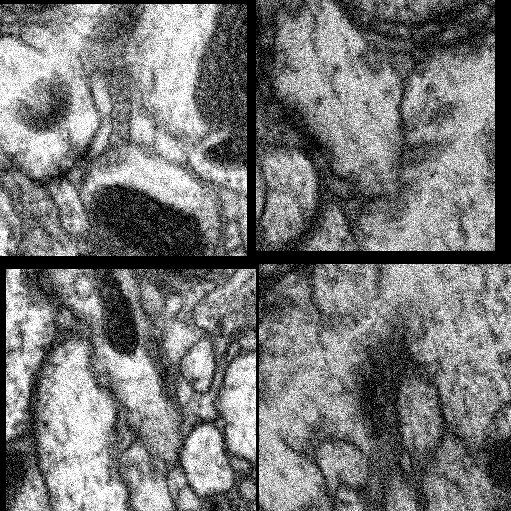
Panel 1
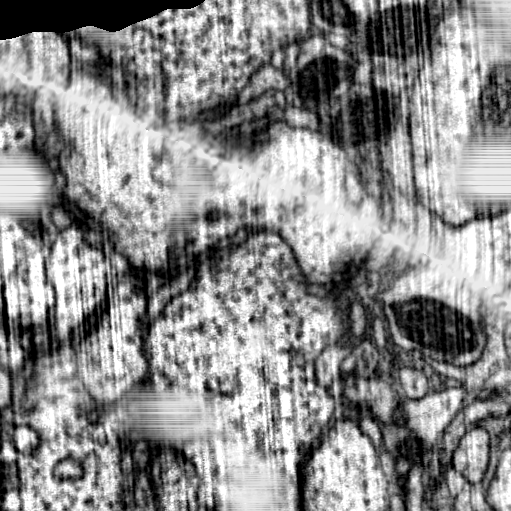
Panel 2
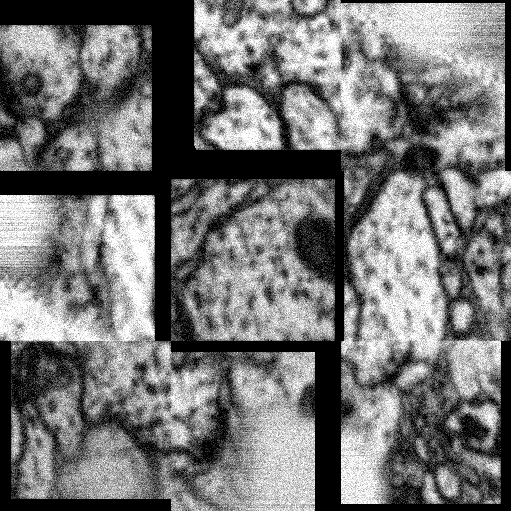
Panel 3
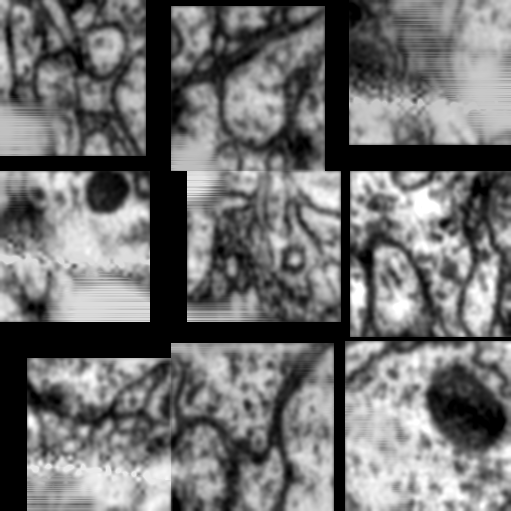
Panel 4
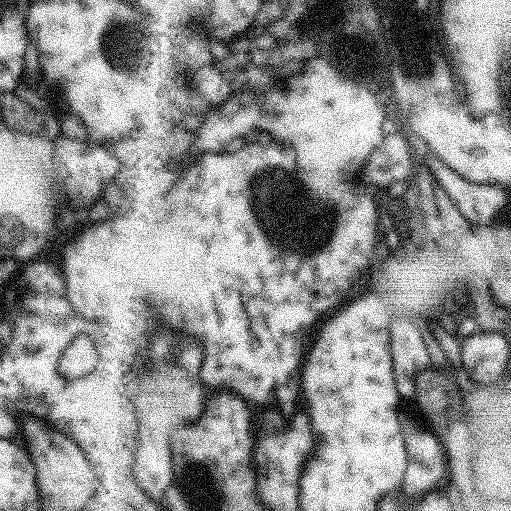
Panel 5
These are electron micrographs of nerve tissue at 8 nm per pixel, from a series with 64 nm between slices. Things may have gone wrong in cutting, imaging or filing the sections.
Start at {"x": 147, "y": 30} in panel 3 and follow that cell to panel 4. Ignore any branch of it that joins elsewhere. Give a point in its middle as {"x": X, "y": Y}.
{"x": 298, "y": 13}

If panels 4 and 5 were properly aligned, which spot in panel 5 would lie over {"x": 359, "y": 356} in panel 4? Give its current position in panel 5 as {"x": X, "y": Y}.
{"x": 178, "y": 172}

